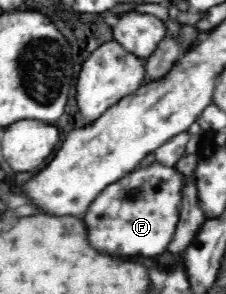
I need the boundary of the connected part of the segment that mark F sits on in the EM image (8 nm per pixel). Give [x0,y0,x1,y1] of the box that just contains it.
[83,161,183,258]

